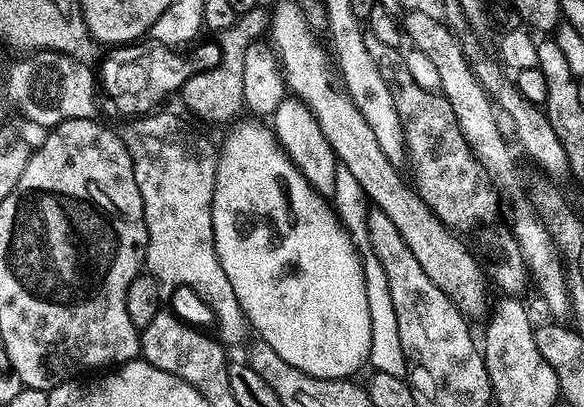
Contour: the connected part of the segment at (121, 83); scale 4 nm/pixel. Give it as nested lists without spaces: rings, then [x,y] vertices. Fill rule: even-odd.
[[[147,41],[147,44],[143,44],[121,45],[110,50],[112,52],[104,59],[101,67],[98,66],[97,69],[100,90],[102,87],[113,99],[145,99],[147,104],[153,105],[169,93],[176,94],[193,74],[211,69],[220,59],[220,51],[216,42],[213,41],[201,45],[196,44],[189,49],[192,49],[189,54],[179,56],[176,50],[166,45],[154,41]]]

